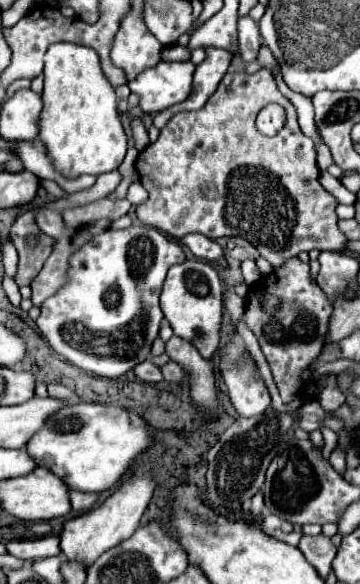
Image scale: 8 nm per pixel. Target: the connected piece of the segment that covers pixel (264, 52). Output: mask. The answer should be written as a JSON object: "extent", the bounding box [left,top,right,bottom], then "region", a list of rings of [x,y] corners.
{"extent":[256,44,280,70],"region":[[[266,44],[260,46],[258,50],[258,56],[256,56],[256,62],[262,66],[262,68],[268,68],[268,70],[280,70],[280,64],[276,64],[276,58],[272,56],[270,48]]]}

